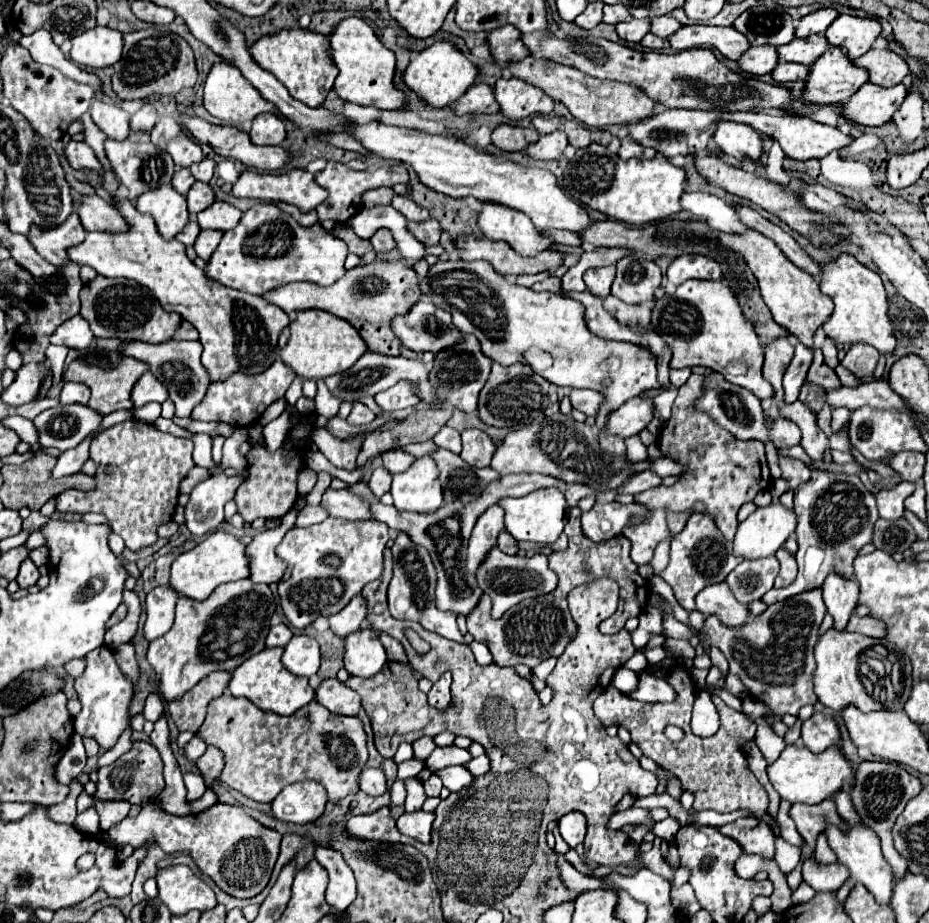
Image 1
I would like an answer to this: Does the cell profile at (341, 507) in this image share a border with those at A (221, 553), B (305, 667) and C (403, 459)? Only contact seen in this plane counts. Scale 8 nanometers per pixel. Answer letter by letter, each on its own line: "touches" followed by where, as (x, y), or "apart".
A: apart
B: apart
C: apart

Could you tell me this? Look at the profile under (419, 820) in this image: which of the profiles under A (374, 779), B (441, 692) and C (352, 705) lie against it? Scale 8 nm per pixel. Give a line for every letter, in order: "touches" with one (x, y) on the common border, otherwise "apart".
A: apart
B: apart
C: apart

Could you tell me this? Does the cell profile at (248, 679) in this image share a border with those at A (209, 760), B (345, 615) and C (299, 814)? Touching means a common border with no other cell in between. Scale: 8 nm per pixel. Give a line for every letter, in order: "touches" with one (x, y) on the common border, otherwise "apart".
A: apart
B: apart
C: apart

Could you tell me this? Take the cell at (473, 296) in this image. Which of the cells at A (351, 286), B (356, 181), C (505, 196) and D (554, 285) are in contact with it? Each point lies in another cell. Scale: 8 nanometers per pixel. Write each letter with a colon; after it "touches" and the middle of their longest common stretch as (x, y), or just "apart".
A: touches (419, 287)
B: apart
C: apart
D: touches (546, 290)

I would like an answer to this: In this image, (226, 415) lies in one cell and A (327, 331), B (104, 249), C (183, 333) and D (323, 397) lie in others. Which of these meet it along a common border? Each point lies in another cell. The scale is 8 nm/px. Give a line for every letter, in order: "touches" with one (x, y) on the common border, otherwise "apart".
A: touches (287, 365)
B: touches (245, 373)
C: apart
D: apart

